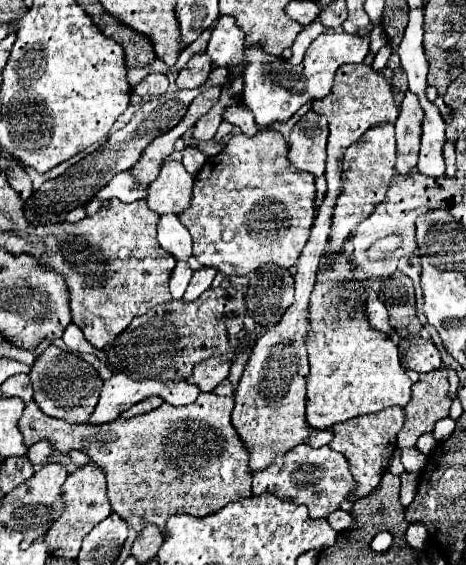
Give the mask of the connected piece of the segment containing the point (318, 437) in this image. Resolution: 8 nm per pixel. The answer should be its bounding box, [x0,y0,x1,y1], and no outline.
[306,428,332,448]

